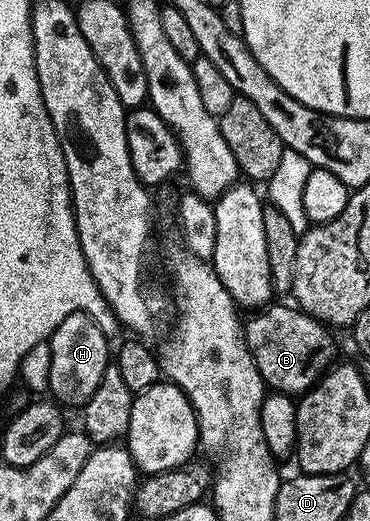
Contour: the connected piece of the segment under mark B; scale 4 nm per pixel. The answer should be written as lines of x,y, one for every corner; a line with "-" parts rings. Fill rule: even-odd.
276,306
254,313
257,315
250,320
249,326
247,322
243,330
245,345
253,353
266,387
276,388
288,396
304,396
325,378
334,365
333,357
337,350
333,347
332,336
316,317
300,309
288,310
285,306

